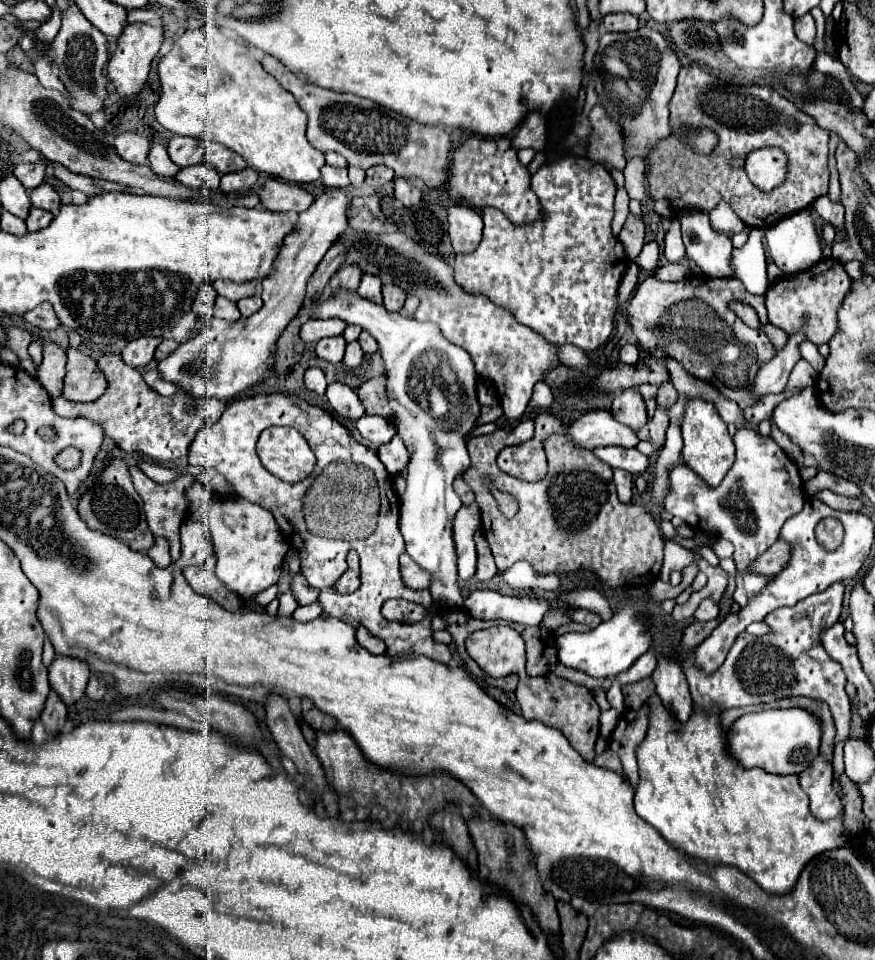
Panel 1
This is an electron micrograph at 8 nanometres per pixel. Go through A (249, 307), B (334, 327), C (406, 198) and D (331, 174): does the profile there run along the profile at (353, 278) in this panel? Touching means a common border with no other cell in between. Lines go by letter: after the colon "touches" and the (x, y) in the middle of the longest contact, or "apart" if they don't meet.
A: apart
B: apart
C: apart
D: apart

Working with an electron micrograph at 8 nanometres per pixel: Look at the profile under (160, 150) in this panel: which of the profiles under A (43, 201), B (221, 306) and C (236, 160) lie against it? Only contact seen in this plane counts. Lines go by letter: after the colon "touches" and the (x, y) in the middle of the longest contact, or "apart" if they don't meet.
A: apart
B: apart
C: apart

